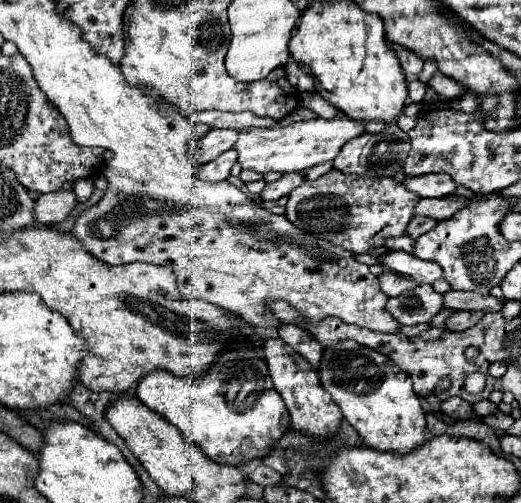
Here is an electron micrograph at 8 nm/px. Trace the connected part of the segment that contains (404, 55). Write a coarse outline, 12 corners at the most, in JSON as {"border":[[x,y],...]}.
{"border":[[392,45],[408,77],[418,77],[424,61],[412,51]]}

